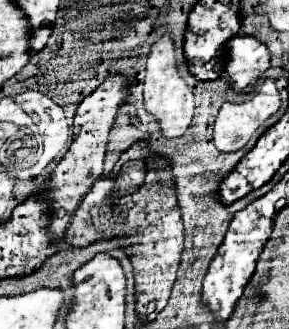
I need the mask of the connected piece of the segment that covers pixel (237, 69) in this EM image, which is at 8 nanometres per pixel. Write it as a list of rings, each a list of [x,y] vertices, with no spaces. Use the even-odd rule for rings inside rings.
[[[234,36],[226,42],[224,48],[228,48],[226,54],[224,54],[224,56],[228,56],[228,62],[224,64],[224,74],[228,76],[228,84],[236,92],[244,92],[252,84],[256,84],[256,80],[262,76],[262,72],[266,72],[270,68],[268,48],[252,36]]]

